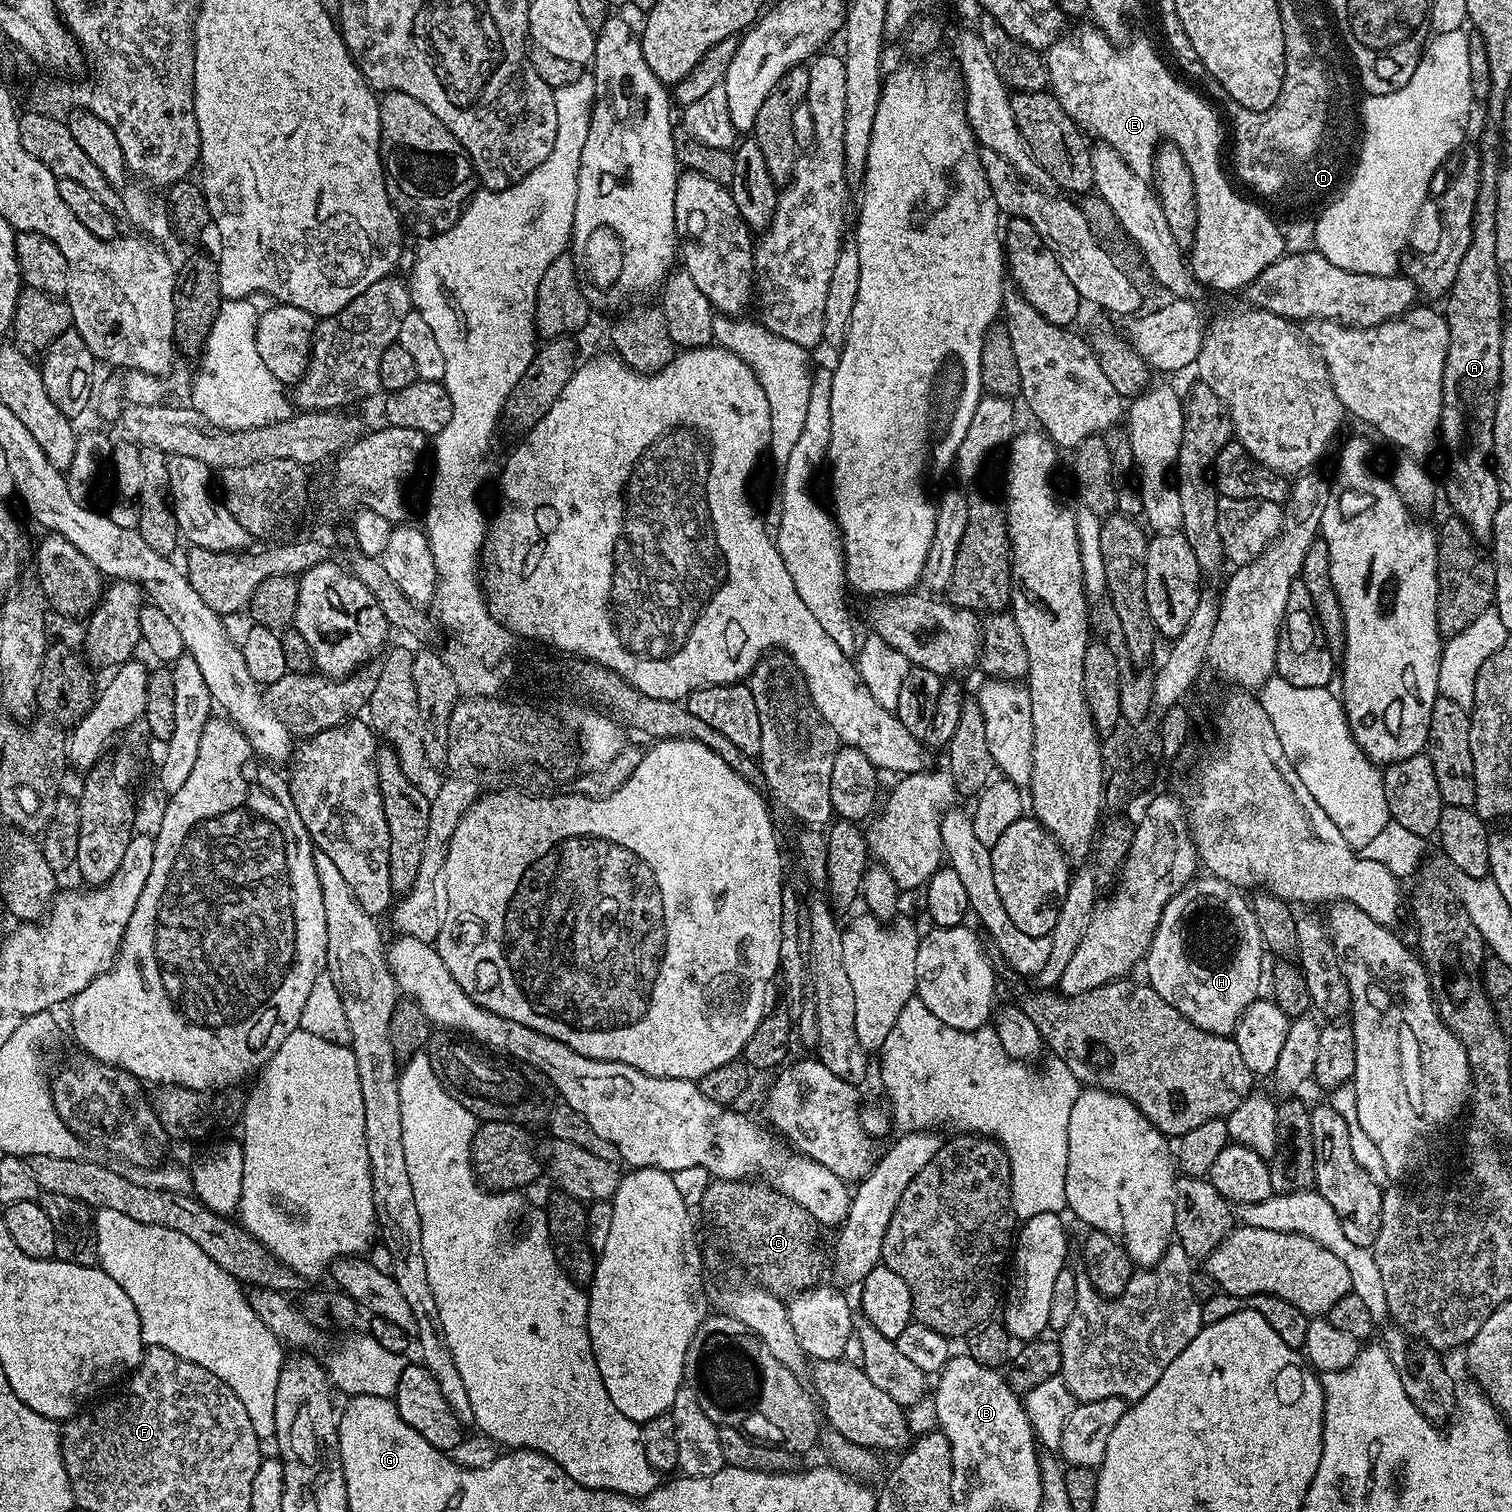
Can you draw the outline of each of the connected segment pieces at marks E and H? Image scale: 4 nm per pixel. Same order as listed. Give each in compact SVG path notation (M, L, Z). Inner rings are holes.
M1092 26L1087 27L1073 36L1061 35L1046 49L1048 82L1052 95L1058 98L1062 110L1070 114L1075 124L1100 136L1096 138L1109 144L1124 159L1126 166L1130 166L1130 170L1139 176L1148 178L1153 175L1154 153L1161 141L1178 145L1188 163L1196 191L1196 233L1190 245L1192 275L1196 277L1197 285L1204 287L1205 284L1220 292L1247 289L1252 280L1258 278L1262 270L1266 270L1266 266L1285 255L1286 241L1275 219L1255 199L1247 200L1232 189L1220 165L1220 120L1215 110L1160 61L1150 41L1133 39L1123 46L1117 46L1103 32Z
M1202 876L1192 879L1181 892L1176 892L1166 902L1148 947L1146 980L1155 992L1170 1002L1170 1006L1174 1006L1174 1010L1194 1022L1194 1026L1210 1034L1232 1036L1242 1013L1261 995L1260 975L1266 972L1266 949L1249 897L1241 889L1217 876Z

